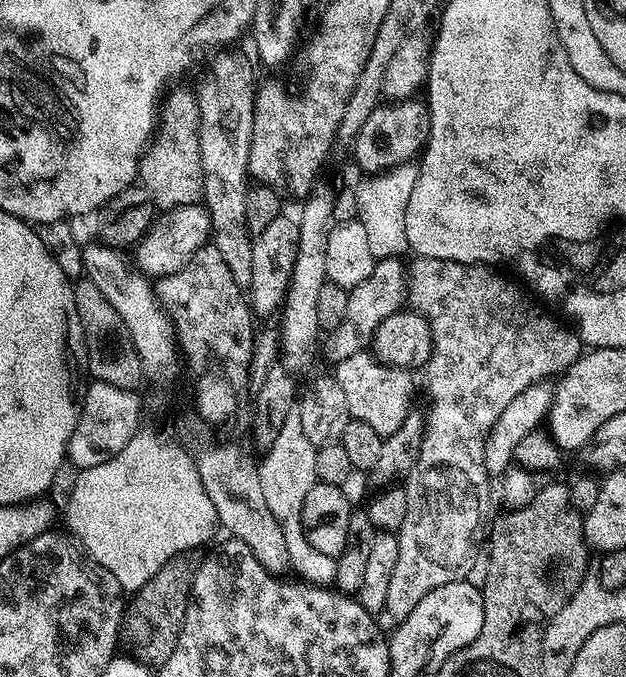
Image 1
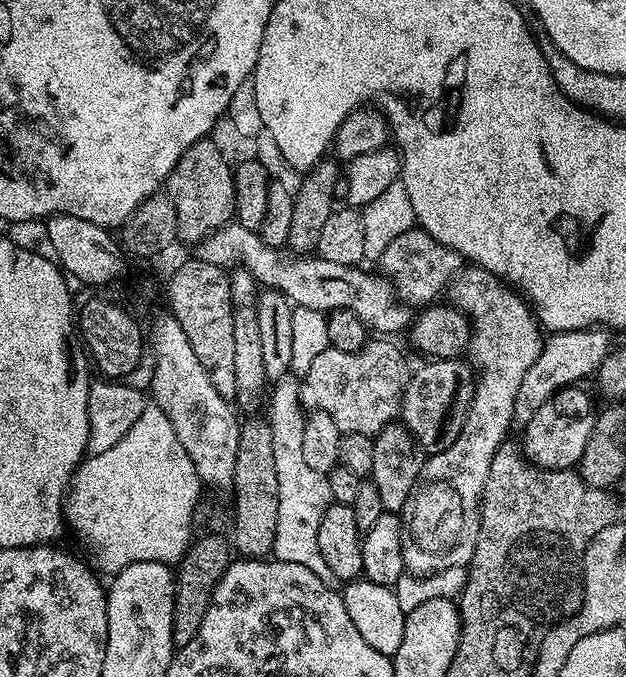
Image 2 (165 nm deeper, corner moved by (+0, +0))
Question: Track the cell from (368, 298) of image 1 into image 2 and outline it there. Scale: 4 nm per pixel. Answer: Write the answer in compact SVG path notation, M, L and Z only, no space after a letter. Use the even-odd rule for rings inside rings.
M419 226L406 230L406 234L398 234L398 238L394 238L394 242L382 250L378 261L379 271L391 280L396 295L409 306L431 305L439 297L436 295L440 291L441 295L451 285L461 267L462 257L459 254L450 250L450 246L442 246L442 242L430 238L430 234Z

